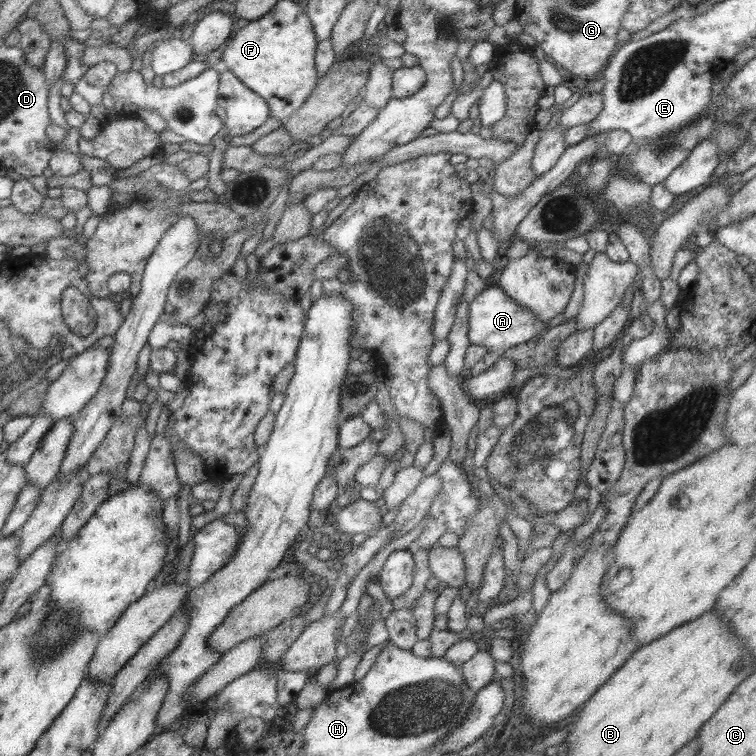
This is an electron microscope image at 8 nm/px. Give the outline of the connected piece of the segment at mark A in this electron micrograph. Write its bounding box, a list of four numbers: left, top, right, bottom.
[467,280,545,354]

